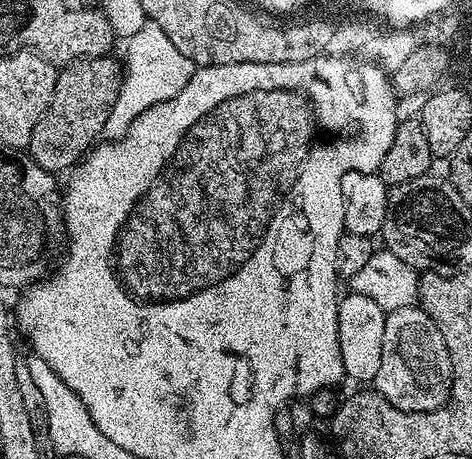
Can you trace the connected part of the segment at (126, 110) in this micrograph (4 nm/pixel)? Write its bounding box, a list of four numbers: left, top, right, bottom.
[103,20,197,140]

